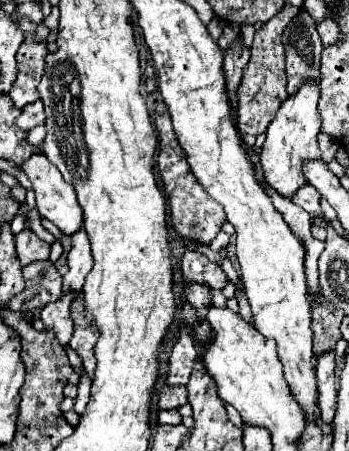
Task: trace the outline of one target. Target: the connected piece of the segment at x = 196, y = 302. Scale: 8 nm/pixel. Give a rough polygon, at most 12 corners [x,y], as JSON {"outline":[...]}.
{"outline":[[188,283],[186,297],[200,317],[206,317],[210,289],[206,285]]}

